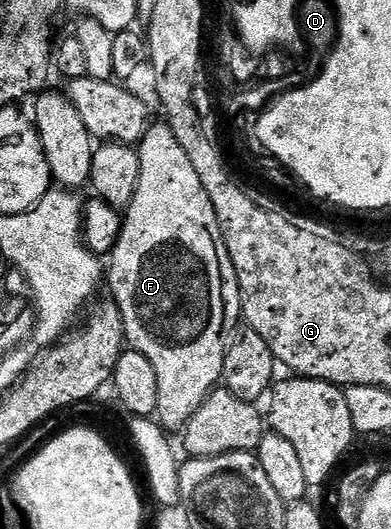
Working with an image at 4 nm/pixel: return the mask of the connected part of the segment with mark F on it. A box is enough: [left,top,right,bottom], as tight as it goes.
[107,123,242,430]

